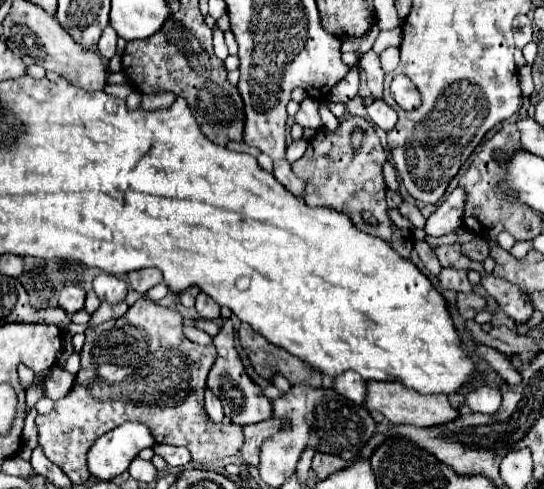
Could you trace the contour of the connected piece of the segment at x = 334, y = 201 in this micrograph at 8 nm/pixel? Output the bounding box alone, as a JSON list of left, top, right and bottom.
[292,117,414,259]

